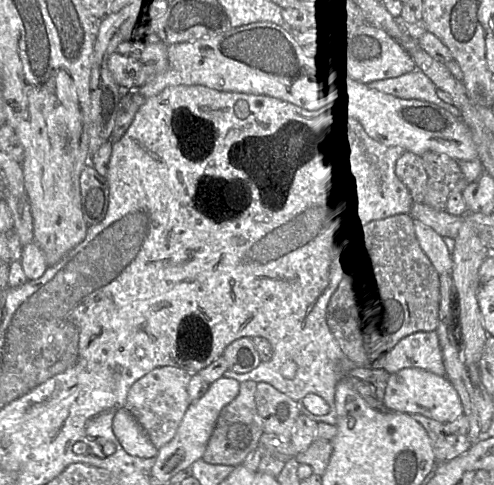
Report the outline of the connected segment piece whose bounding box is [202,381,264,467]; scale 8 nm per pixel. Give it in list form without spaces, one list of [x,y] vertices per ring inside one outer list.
[[[254,381],[240,383],[239,393],[236,398],[220,412],[215,429],[202,457],[202,460],[207,464],[236,467],[241,465],[247,455],[258,447],[264,430],[256,407],[256,389],[257,383]]]

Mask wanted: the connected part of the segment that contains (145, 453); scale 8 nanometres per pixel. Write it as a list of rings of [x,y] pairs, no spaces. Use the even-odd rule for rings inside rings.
[[[120,409],[115,414],[112,428],[121,446],[129,455],[156,458],[159,450],[127,409]]]

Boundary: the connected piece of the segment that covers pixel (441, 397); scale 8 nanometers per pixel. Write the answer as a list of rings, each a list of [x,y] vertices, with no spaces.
[[[403,368],[391,374],[384,395],[384,405],[389,411],[421,414],[443,424],[463,415],[459,394],[450,380],[421,368]]]

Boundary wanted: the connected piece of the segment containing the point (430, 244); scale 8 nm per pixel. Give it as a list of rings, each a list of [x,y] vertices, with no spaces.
[[[413,219],[413,223],[420,247],[438,274],[451,274],[453,268],[452,253],[449,252],[443,237],[418,220]]]

